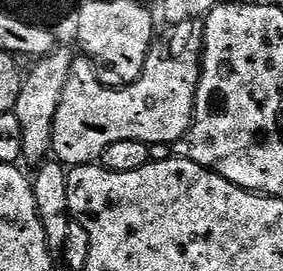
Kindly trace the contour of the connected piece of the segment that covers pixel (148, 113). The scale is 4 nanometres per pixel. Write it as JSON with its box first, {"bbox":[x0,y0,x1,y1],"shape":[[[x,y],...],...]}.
{"bbox":[53,20,203,167],"shape":[[[201,20],[169,26],[170,34],[150,46],[150,58],[140,80],[123,89],[109,89],[99,83],[89,64],[75,64],[55,115],[53,156],[62,165],[73,167],[97,162],[112,143],[124,139],[143,141],[148,146],[173,146],[194,124],[203,28]]]}

